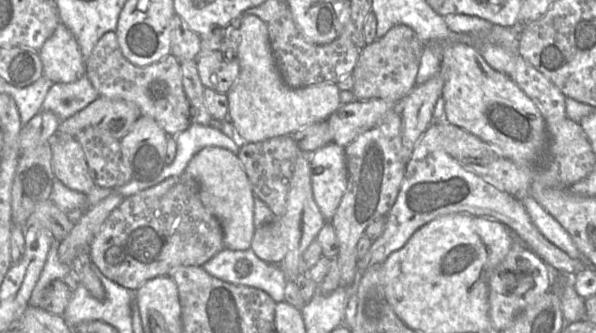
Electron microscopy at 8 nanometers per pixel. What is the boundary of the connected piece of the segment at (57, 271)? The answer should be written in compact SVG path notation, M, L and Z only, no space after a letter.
M54 239L45 265L29 299L30 306L42 308L42 298L49 285L55 280L63 280L72 270L70 266L60 262L58 257L59 245L60 241Z

